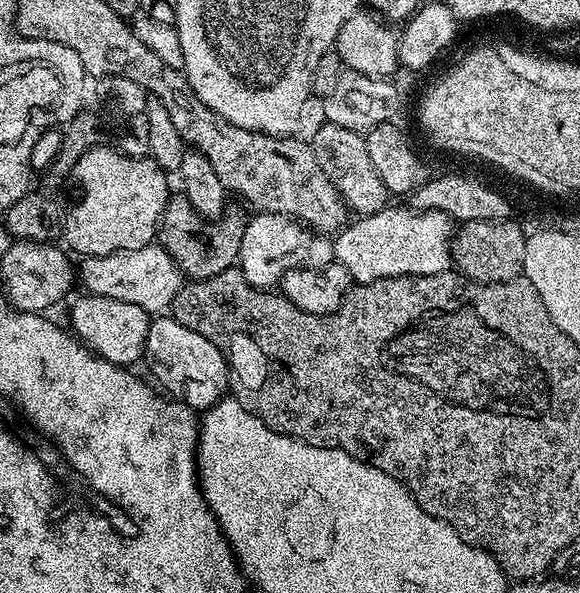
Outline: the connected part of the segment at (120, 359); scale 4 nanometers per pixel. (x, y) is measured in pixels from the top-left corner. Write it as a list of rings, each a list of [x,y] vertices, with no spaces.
[[[81,295],[69,313],[69,321],[75,336],[97,356],[111,363],[133,367],[145,356],[151,315],[143,311],[143,307],[135,307],[135,303],[123,303],[120,299],[107,299],[103,295]]]

